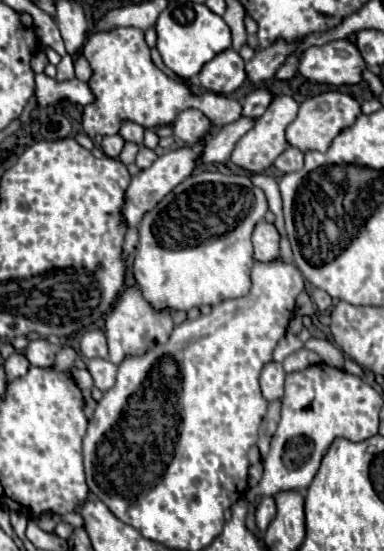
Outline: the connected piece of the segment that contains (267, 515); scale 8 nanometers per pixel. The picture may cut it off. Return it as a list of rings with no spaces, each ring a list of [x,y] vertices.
[[[272,496],[262,498],[262,502],[260,502],[260,504],[258,504],[258,508],[256,508],[256,526],[258,526],[258,530],[260,530],[262,534],[266,532],[266,528],[268,528],[268,524],[270,524],[270,520],[274,518],[274,514],[276,514],[274,498],[272,498]]]

